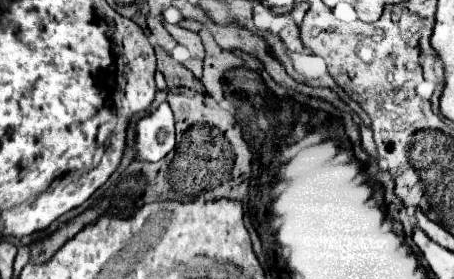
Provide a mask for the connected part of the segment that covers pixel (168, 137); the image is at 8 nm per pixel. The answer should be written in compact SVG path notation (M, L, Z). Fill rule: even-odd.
M160 103L156 111L148 113L136 123L132 147L134 147L134 161L160 161L174 149L174 117L168 103Z

